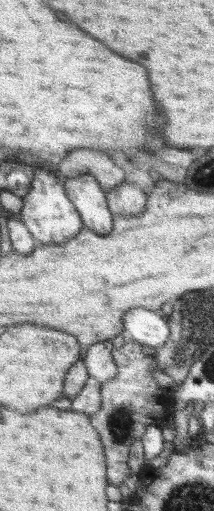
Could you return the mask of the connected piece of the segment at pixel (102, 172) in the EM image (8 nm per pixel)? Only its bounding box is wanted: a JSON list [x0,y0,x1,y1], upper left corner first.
[54,149,127,191]

